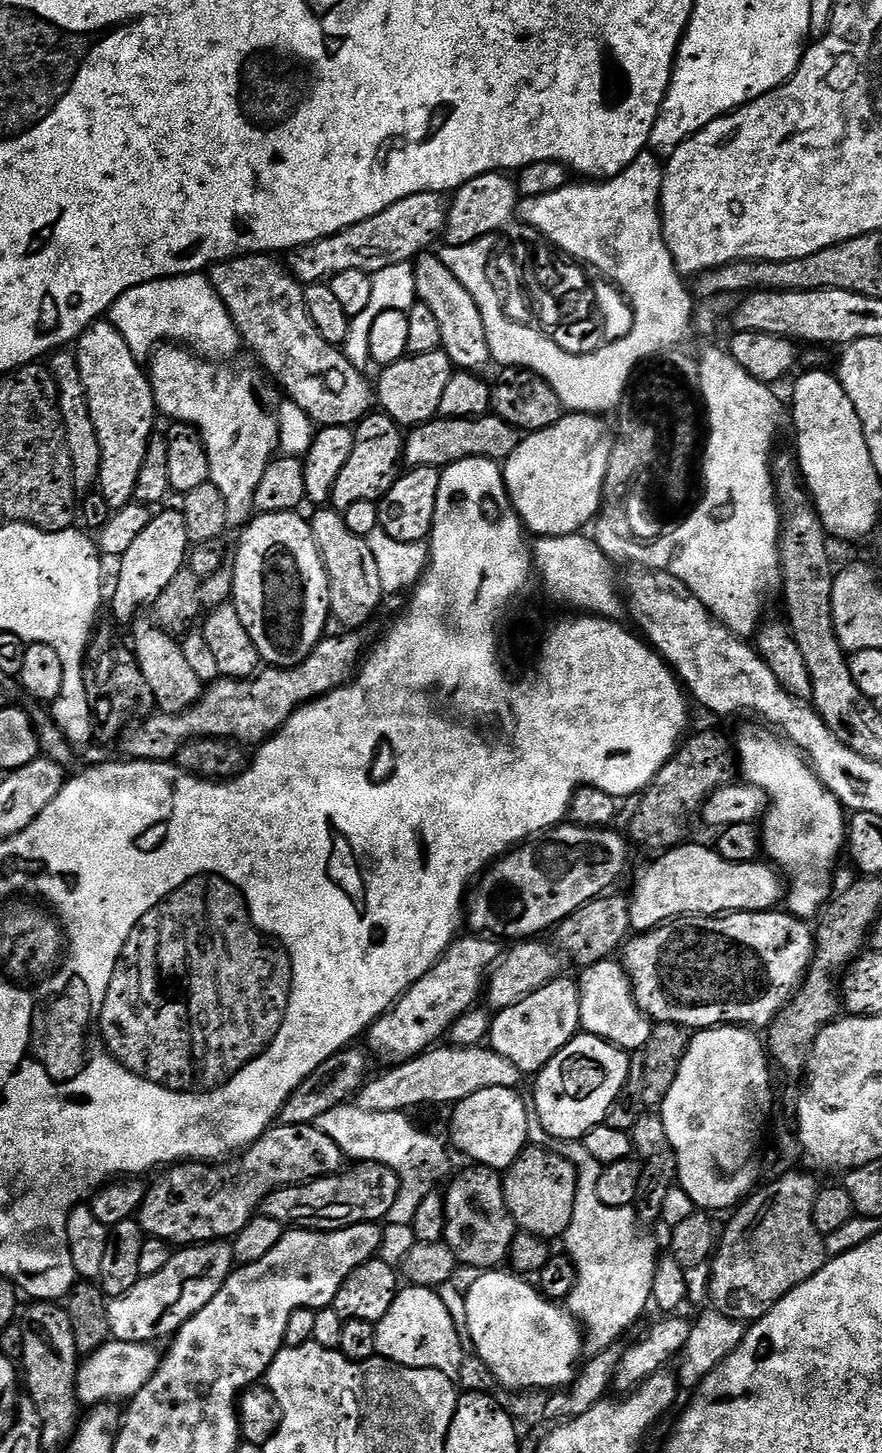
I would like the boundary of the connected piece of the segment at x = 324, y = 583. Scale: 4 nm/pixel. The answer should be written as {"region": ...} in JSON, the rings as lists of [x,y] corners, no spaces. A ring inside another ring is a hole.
{"region":[[[295,511],[266,512],[253,515],[239,533],[240,545],[236,548],[233,567],[233,590],[231,599],[246,626],[246,634],[254,642],[261,661],[273,668],[293,668],[305,660],[314,646],[326,635],[324,627],[330,624],[328,599],[328,571],[318,546],[314,542],[311,523]]]}

